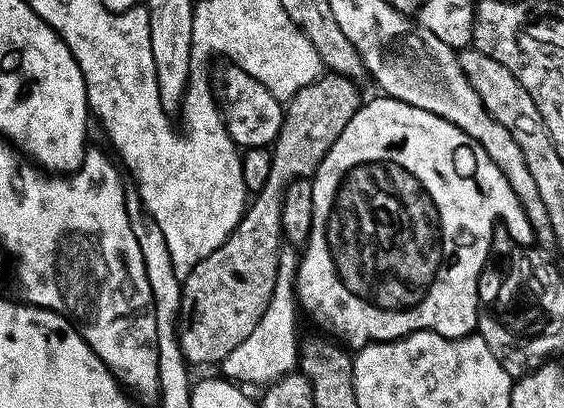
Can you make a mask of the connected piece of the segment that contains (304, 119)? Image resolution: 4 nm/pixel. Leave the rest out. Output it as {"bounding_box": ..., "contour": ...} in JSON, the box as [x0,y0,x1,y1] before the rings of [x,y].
{"bounding_box":[177,72,363,366],"contour":[[[326,72],[303,87],[295,96],[289,98],[284,106],[285,118],[281,124],[281,134],[271,146],[271,175],[267,175],[267,183],[246,204],[245,214],[239,223],[227,235],[227,239],[207,259],[195,263],[191,272],[183,278],[181,283],[181,314],[177,316],[177,342],[190,366],[213,365],[225,360],[255,327],[259,327],[259,319],[263,319],[263,311],[267,311],[267,303],[271,303],[271,295],[275,291],[275,279],[279,271],[279,251],[283,244],[281,232],[281,216],[283,215],[283,195],[292,181],[312,178],[318,167],[323,163],[327,151],[343,135],[343,127],[351,123],[357,110],[363,104],[363,96],[358,82],[350,81],[347,77],[340,77],[338,73]]]}

